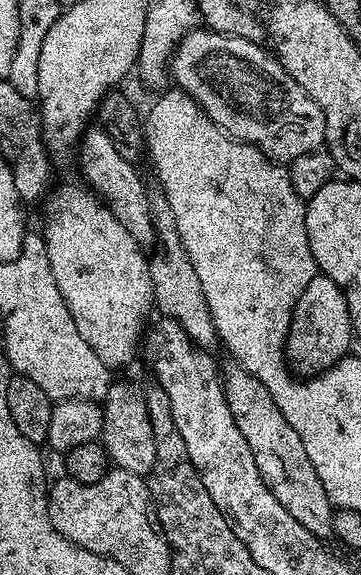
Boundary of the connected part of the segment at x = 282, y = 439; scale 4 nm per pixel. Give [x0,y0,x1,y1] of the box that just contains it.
[222,362,334,538]

